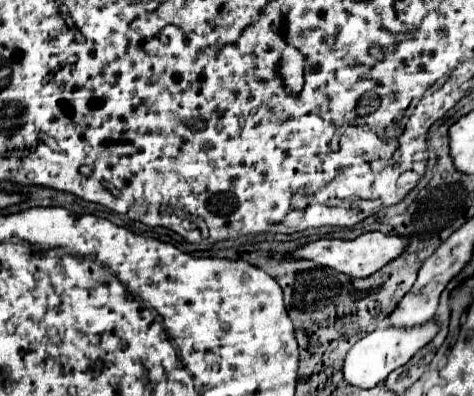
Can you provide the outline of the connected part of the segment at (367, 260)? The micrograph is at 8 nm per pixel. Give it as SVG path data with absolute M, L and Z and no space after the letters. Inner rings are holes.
M370 231L370 233L362 233L360 237L356 237L352 241L342 241L342 239L310 241L306 245L300 245L294 251L286 253L286 257L290 257L290 259L310 259L318 265L336 269L336 271L346 273L350 277L368 277L368 275L376 273L390 259L396 259L404 251L404 247L406 247L406 239L400 239L396 235L384 235L384 233L378 233L378 231Z

